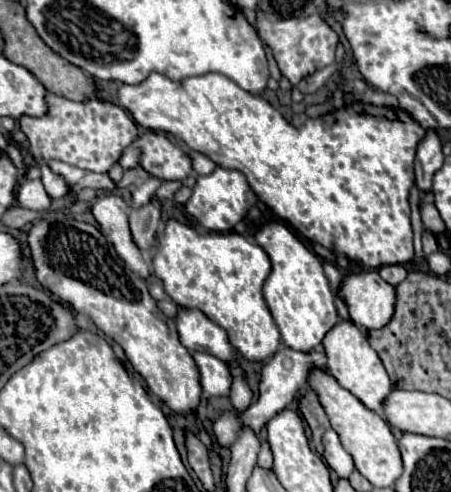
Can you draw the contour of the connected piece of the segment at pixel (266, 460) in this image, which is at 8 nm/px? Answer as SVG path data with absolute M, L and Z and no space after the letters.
M262 442L262 450L258 454L258 466L266 468L266 470L272 470L272 452L270 452L268 442Z

